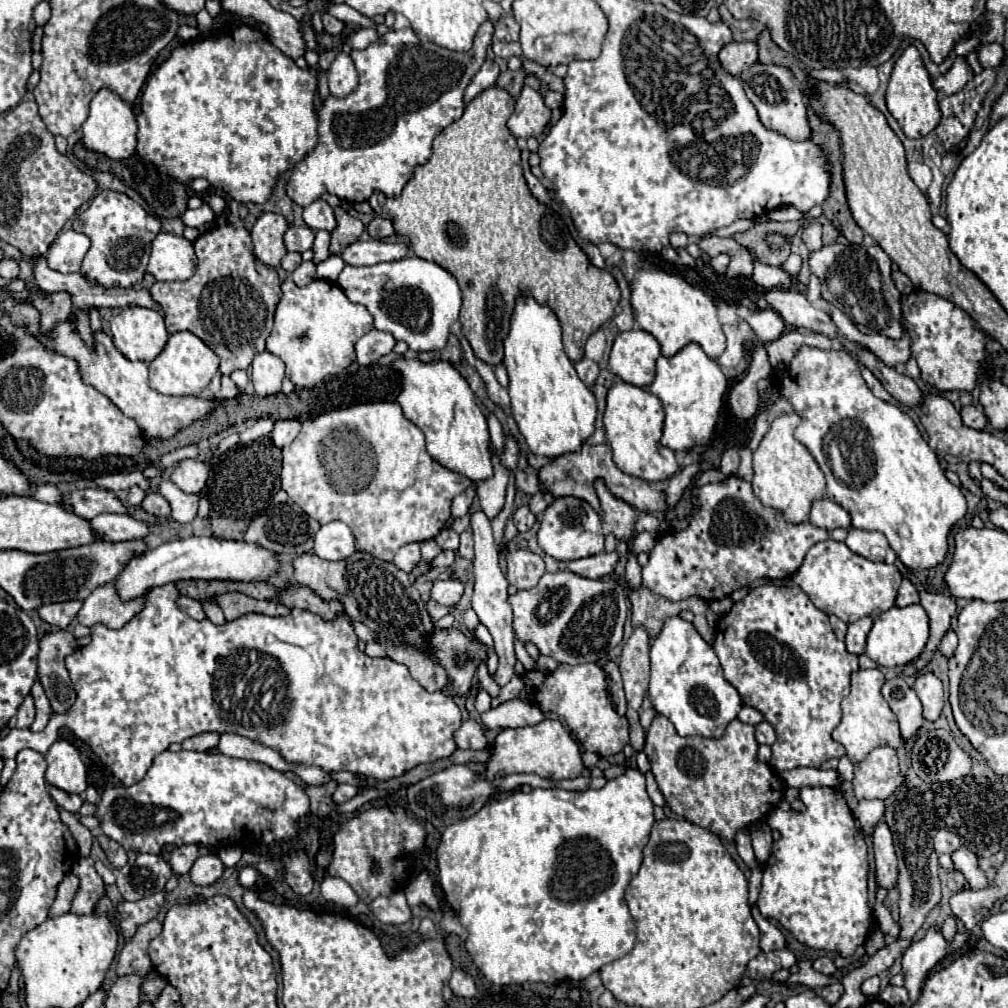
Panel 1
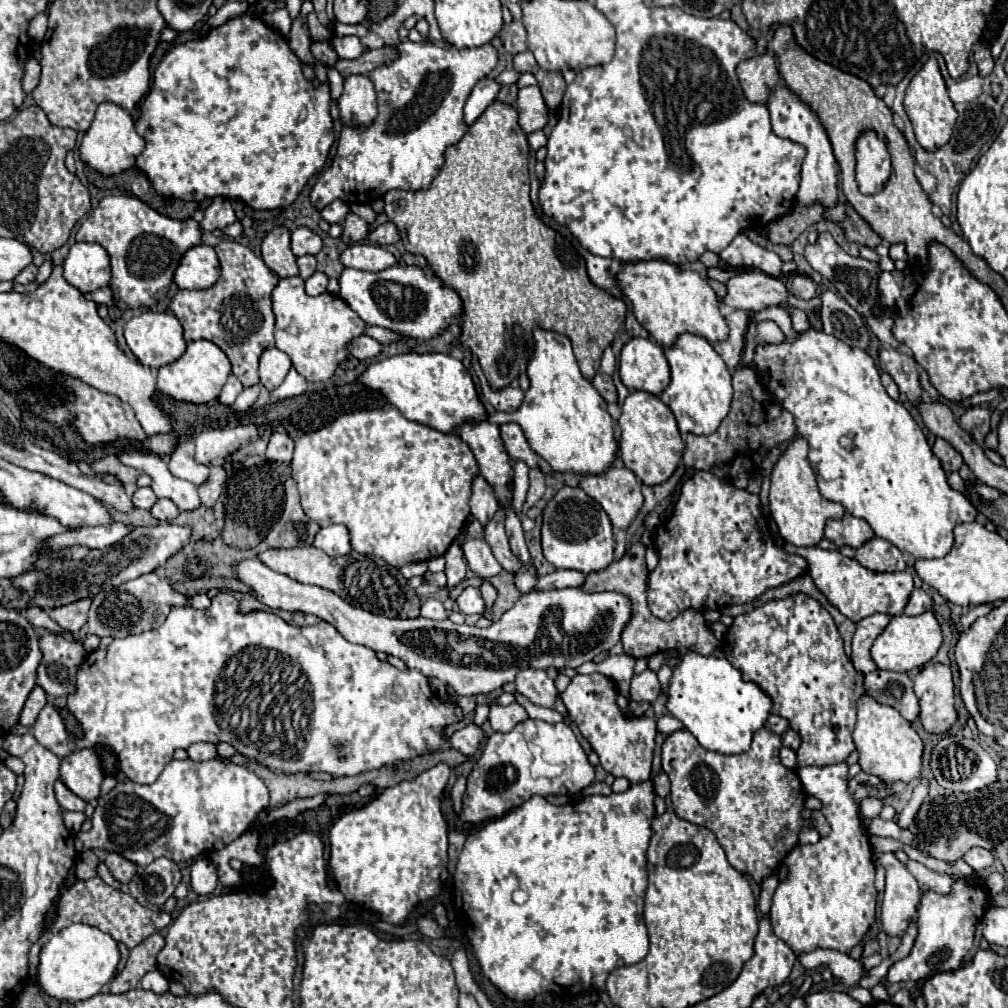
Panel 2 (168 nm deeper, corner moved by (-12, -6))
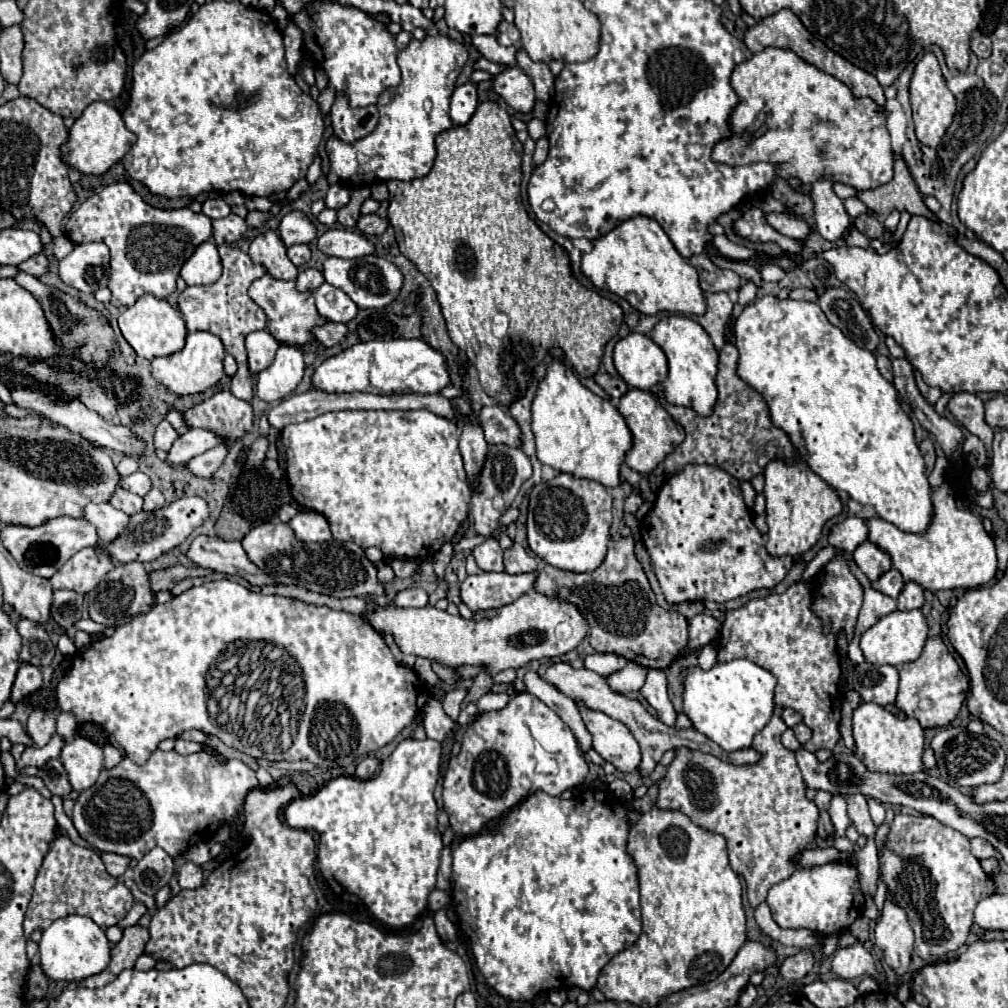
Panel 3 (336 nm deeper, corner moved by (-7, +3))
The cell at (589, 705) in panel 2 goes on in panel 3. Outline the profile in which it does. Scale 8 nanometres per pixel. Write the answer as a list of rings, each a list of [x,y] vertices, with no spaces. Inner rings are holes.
[[[582,701],[576,703],[582,721],[592,735],[592,747],[600,757],[612,763],[622,773],[634,773],[640,763],[640,747],[624,723],[614,721],[602,711],[588,709]]]

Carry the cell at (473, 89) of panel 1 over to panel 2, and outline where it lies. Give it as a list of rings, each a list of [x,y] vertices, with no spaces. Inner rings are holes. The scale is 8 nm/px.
[[[483,78],[483,80],[479,80],[479,82],[475,84],[473,92],[469,94],[467,102],[465,102],[465,116],[463,116],[463,120],[465,120],[467,124],[473,124],[473,122],[485,112],[485,108],[495,100],[499,88],[501,88],[501,86],[499,86],[493,78]]]

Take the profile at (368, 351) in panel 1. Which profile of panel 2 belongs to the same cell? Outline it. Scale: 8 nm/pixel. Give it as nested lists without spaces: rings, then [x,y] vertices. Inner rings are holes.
[[[359,336],[355,340],[351,340],[351,344],[347,344],[347,350],[353,358],[357,360],[365,360],[365,358],[373,358],[381,352],[381,344],[369,336]]]

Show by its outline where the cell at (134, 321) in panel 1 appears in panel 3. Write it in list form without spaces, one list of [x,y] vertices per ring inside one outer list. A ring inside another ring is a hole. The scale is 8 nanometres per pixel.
[[[152,295],[140,297],[132,307],[120,313],[118,325],[124,339],[130,343],[130,347],[136,351],[138,357],[154,359],[160,355],[172,355],[184,347],[184,337],[186,337],[184,319],[180,311],[168,305],[168,301],[164,299],[156,299]]]

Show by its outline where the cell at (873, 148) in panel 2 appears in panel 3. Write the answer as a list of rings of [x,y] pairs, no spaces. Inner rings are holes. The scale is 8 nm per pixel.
[[[766,47],[764,51],[752,55],[752,59],[742,61],[734,67],[732,87],[740,97],[740,105],[732,113],[732,131],[734,137],[718,143],[712,151],[712,159],[726,165],[746,165],[768,161],[778,165],[778,175],[798,177],[804,183],[804,191],[810,189],[810,183],[822,175],[832,175],[834,181],[852,185],[854,189],[876,189],[892,179],[892,147],[890,135],[886,131],[886,111],[878,113],[878,107],[870,99],[854,99],[852,91],[832,75],[818,71],[814,65],[804,63],[790,49]],[[760,125],[768,125],[768,133],[750,139],[750,133]]]

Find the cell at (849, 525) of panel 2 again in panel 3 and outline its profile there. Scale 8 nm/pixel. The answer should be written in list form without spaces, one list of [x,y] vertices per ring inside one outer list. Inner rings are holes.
[[[850,515],[844,521],[836,523],[828,535],[828,541],[832,547],[848,553],[852,553],[866,539],[868,539],[868,525],[866,525],[866,519],[858,515]]]

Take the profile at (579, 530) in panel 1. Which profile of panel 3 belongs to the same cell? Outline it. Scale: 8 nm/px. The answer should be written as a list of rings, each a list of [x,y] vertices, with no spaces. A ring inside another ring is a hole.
[[[560,473],[548,483],[540,483],[530,491],[528,507],[528,543],[530,549],[548,565],[566,571],[594,571],[606,557],[612,525],[612,495],[590,479]]]

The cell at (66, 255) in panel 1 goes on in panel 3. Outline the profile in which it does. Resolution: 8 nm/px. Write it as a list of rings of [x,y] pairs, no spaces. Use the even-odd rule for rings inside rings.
[[[82,243],[82,245],[74,245],[72,253],[68,253],[62,261],[60,261],[60,279],[70,285],[76,287],[80,291],[86,293],[94,293],[96,289],[102,289],[108,285],[108,277],[110,277],[110,251],[104,243]]]

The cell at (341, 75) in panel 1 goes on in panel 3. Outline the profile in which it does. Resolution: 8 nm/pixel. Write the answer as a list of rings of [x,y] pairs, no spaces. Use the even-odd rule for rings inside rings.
[[[338,95],[332,105],[332,127],[334,135],[342,141],[356,141],[374,131],[378,123],[378,109],[370,107],[350,107],[346,95]]]

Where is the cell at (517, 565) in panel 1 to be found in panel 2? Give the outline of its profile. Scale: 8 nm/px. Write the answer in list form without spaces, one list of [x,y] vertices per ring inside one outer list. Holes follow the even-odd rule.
[[[489,520],[485,526],[483,526],[483,532],[485,532],[485,542],[491,546],[495,558],[499,560],[499,564],[507,570],[507,572],[515,572],[521,564],[519,560],[513,556],[511,548],[509,548],[509,542],[503,534],[503,528],[495,524],[495,520]]]

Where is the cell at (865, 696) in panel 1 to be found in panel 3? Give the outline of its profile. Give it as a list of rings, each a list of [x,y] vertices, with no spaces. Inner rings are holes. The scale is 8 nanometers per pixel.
[[[860,703],[852,715],[856,755],[870,767],[870,771],[880,773],[918,773],[924,769],[922,753],[924,753],[924,731],[916,719],[896,717],[876,703]]]

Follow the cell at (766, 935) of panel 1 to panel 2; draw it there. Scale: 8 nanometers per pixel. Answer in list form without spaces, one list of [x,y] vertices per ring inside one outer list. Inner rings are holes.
[[[813,950],[813,952],[807,952],[803,956],[799,956],[799,962],[805,966],[805,968],[817,968],[821,964],[827,964],[829,970],[833,972],[833,976],[841,978],[845,986],[853,988],[859,984],[859,980],[867,974],[867,970],[863,968],[861,962],[849,958],[847,954],[841,954],[837,950]]]

